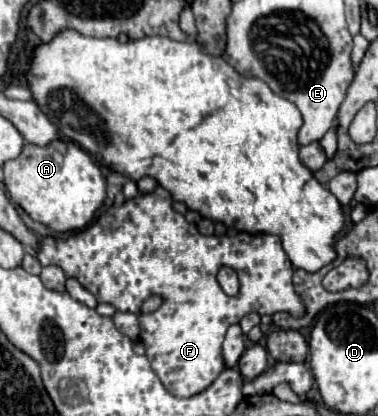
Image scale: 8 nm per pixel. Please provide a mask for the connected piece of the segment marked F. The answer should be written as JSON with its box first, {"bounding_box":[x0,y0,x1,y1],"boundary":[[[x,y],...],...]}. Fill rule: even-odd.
{"bounding_box":[38,186,304,398],"boundary":[[[158,186],[150,194],[138,194],[136,198],[126,200],[120,208],[112,206],[80,234],[72,234],[66,240],[44,238],[38,260],[42,266],[56,264],[66,272],[66,276],[76,276],[78,282],[88,292],[92,292],[98,302],[108,302],[116,310],[138,314],[142,328],[140,340],[146,346],[146,358],[150,360],[152,370],[158,374],[164,388],[178,398],[190,398],[194,394],[200,394],[218,378],[218,374],[224,370],[224,334],[228,326],[240,322],[240,318],[248,312],[288,312],[292,316],[304,316],[304,304],[292,288],[294,268],[278,236],[248,232],[238,232],[236,236],[204,236],[198,232],[196,226],[190,226],[186,218],[172,208],[172,196],[162,186]],[[220,266],[230,266],[234,272],[238,272],[238,296],[228,296],[220,288],[216,280]],[[152,294],[162,296],[164,302],[156,312],[144,316],[140,312],[140,306]]]}

